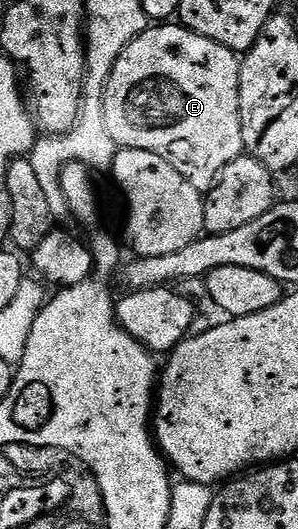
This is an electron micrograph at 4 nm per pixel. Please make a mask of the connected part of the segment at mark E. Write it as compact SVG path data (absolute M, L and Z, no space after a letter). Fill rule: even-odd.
M180 24L150 25L117 57L105 85L111 140L122 150L155 152L202 192L231 160L242 157L238 55Z

